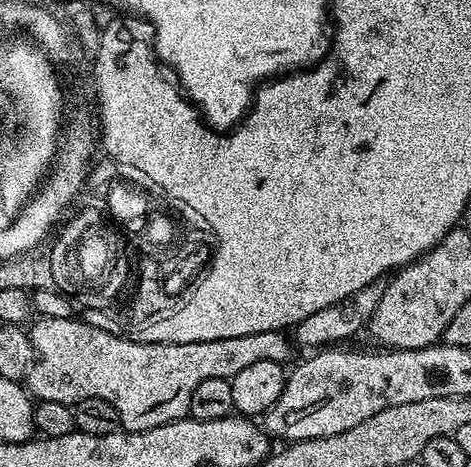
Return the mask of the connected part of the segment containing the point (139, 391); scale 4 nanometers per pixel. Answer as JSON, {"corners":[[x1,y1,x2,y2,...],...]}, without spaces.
{"corners":[[38,317,29,324,28,334,34,346,35,357,28,374,28,390,35,400,73,405,84,397,100,397,100,401,108,401,108,405,112,405,116,413,120,413,122,427,128,431,147,431,187,418,192,393,196,385,200,385,200,381,208,381,208,377,230,380,255,361,289,364,290,345,292,346,291,340,286,340,287,336,280,331,248,333,244,337,228,337,207,343,137,343,93,327,82,317]]}

